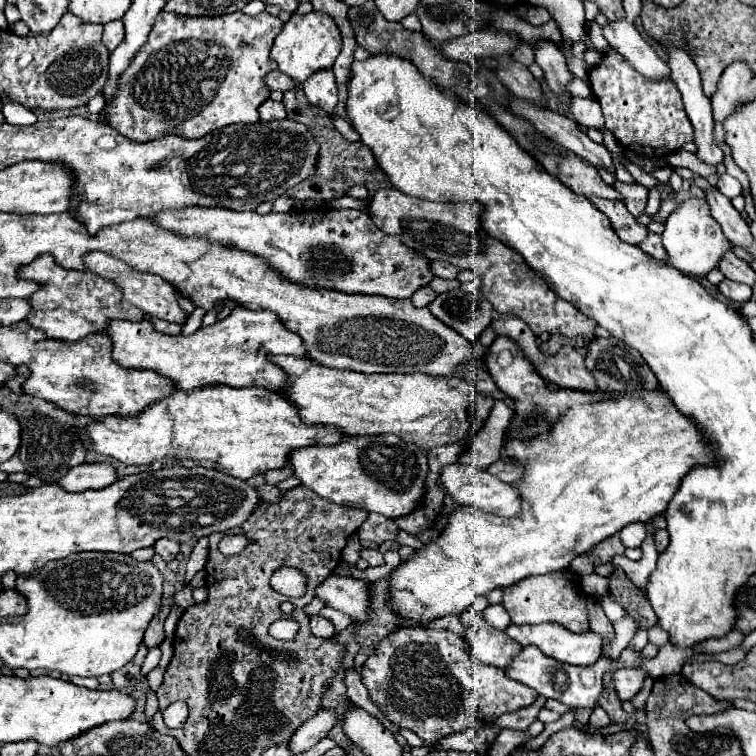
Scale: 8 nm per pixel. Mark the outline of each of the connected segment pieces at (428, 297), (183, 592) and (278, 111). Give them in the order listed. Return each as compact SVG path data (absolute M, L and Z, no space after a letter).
M422 287L412 295L412 305L414 307L426 307L428 303L432 303L436 299L436 293L430 287Z
M186 583L176 595L174 595L174 605L182 607L182 609L188 609L190 605L194 605L194 599L192 599L192 585Z
M268 99L268 101L264 101L264 103L258 107L258 113L260 113L260 119L262 119L262 121L284 119L284 105Z

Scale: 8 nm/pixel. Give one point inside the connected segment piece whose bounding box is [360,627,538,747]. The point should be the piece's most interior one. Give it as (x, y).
(422, 679)

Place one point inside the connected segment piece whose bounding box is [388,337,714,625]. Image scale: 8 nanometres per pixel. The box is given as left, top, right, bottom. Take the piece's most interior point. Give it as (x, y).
(593, 463)

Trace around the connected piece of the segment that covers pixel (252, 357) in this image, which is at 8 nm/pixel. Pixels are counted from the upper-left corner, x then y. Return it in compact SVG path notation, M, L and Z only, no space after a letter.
M236 307L222 321L210 327L200 327L192 335L166 335L158 333L148 319L142 321L108 321L106 333L112 339L112 359L126 369L150 369L170 379L178 389L198 389L206 385L230 387L266 387L282 391L286 377L282 369L274 367L266 357L268 353L306 355L302 339L280 323L272 311L248 311Z

